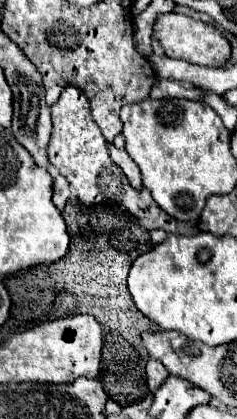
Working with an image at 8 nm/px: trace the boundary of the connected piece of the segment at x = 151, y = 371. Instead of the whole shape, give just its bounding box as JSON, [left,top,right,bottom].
[147,359,169,391]

